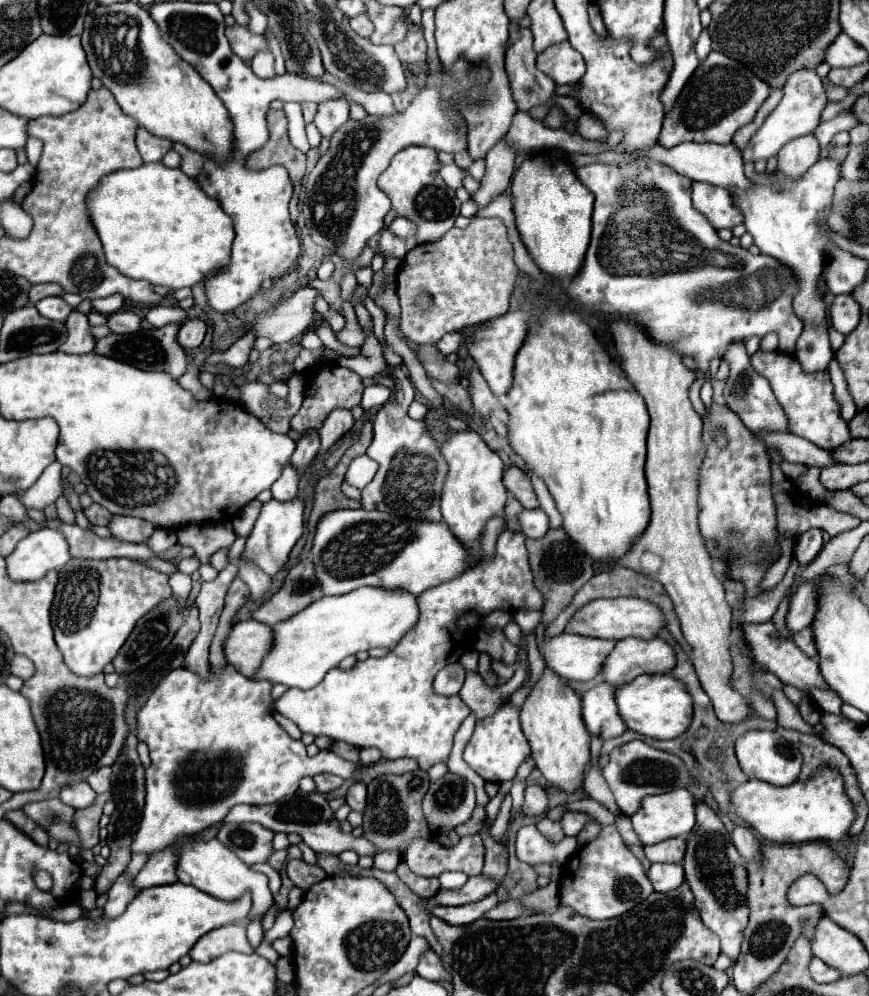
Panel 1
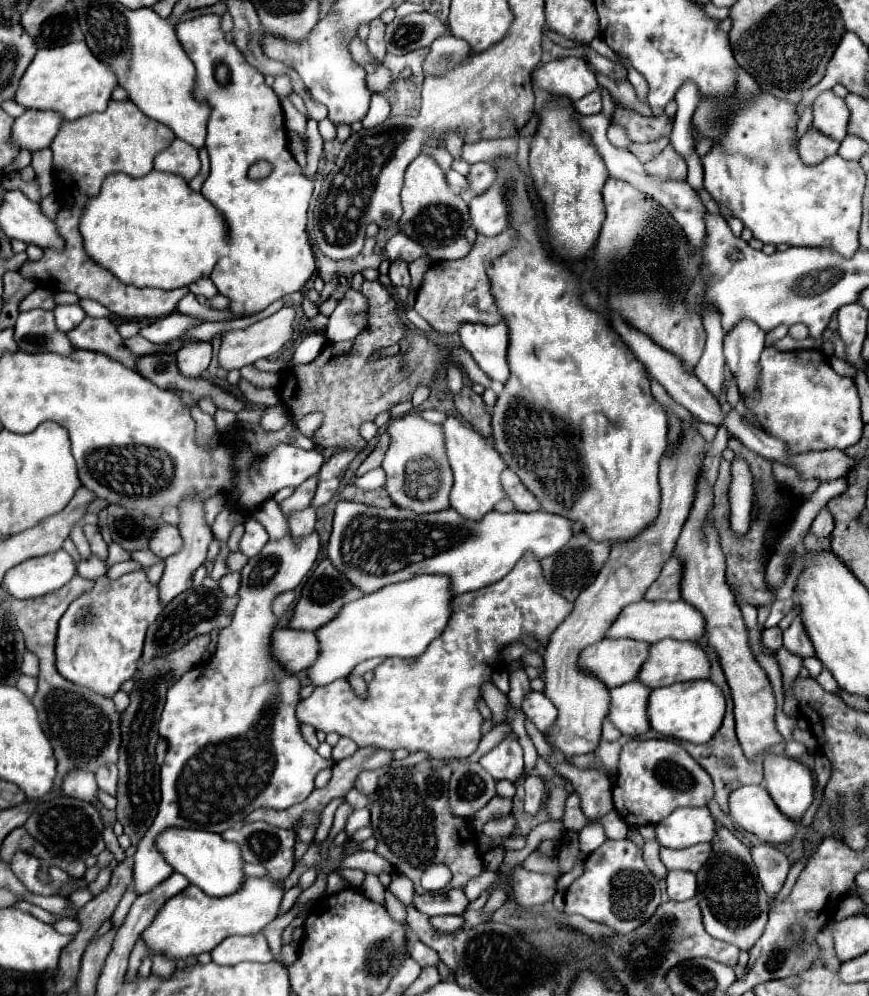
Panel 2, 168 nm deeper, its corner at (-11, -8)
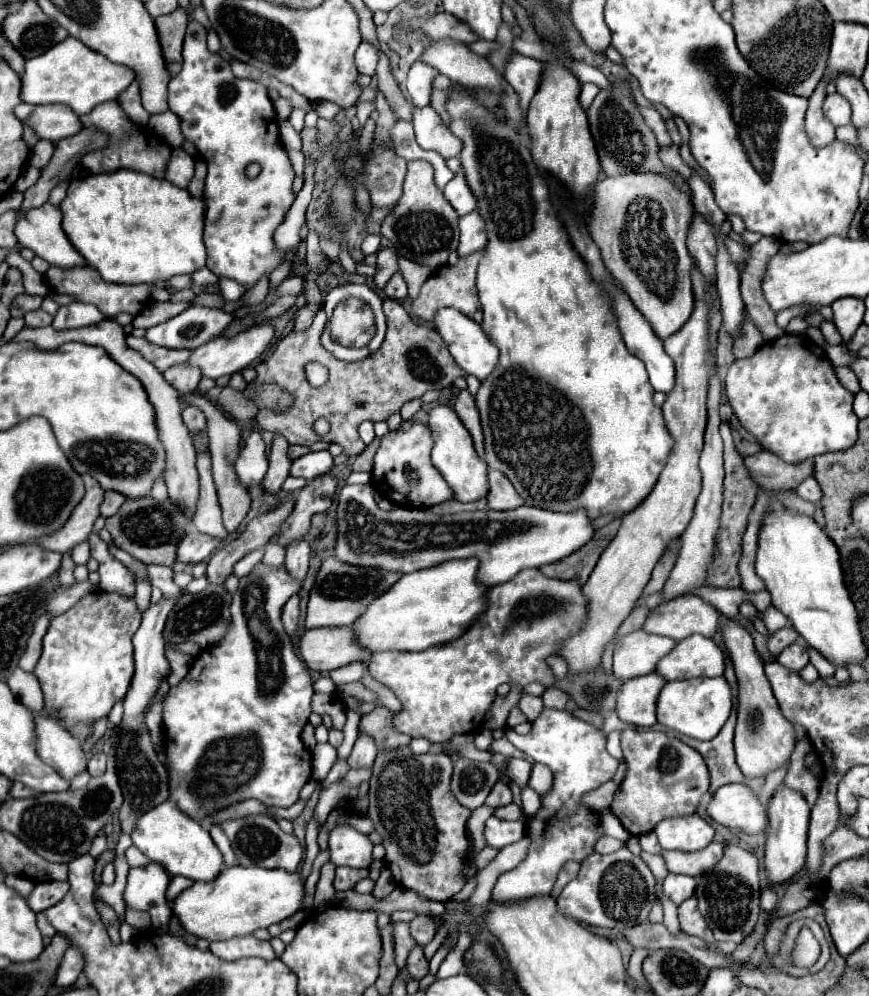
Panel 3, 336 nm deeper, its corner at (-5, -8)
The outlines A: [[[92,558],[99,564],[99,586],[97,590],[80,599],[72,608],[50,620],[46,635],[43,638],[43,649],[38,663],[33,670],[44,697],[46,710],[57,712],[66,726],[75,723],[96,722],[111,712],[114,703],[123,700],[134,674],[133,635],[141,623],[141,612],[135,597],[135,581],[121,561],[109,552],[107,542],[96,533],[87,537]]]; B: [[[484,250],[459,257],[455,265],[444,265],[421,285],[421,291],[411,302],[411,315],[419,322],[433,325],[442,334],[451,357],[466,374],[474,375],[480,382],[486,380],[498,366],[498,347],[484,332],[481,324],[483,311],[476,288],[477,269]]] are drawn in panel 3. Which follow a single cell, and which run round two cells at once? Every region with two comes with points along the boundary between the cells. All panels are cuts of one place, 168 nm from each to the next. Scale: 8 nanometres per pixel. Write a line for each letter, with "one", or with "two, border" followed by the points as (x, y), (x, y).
A: two, border (98, 589), (115, 592), (132, 596)
B: two, border (432, 324), (435, 314), (445, 307), (459, 310), (480, 324)

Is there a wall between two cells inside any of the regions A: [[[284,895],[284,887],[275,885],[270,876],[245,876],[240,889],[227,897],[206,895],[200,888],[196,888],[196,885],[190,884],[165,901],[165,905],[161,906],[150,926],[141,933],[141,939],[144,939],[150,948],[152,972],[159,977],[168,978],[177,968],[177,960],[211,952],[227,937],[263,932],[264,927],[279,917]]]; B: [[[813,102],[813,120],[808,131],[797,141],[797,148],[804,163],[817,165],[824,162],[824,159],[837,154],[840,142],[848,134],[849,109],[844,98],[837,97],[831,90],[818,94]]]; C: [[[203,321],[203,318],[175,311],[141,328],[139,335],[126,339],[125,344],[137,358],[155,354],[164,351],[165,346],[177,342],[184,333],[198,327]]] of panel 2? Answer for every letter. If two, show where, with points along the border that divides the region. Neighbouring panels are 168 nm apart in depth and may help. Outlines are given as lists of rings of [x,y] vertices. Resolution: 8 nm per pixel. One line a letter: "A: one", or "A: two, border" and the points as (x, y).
A: two, border (150, 956), (163, 953), (175, 961)
B: two, border (810, 128), (813, 127), (840, 141)
C: two, border (139, 335), (151, 342), (165, 345)

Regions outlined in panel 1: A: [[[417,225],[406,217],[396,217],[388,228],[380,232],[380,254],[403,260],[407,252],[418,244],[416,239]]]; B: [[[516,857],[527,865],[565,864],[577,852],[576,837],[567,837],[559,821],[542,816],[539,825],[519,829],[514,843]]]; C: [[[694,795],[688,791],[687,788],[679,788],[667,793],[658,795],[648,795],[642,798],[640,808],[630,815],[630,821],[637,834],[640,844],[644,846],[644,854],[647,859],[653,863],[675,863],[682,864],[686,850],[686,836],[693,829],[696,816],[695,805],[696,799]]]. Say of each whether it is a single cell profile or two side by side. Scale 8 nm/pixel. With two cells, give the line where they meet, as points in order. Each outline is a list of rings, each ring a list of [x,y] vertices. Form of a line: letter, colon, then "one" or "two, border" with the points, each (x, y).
A: two, border (387, 228), (395, 235), (403, 238), (415, 236)
B: two, border (539, 825), (538, 829), (549, 840), (557, 841), (566, 836)
C: two, border (685, 838), (683, 836), (675, 836), (644, 846)

